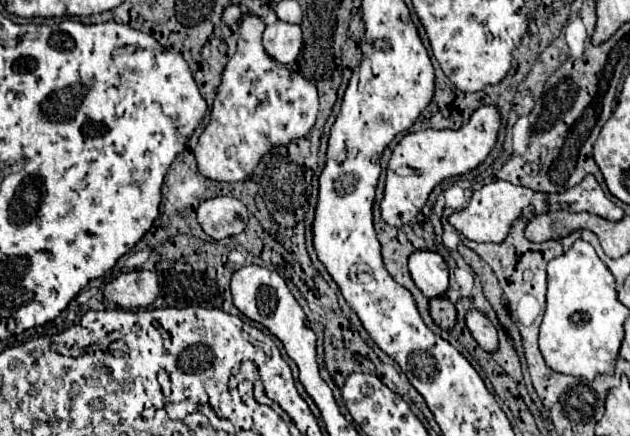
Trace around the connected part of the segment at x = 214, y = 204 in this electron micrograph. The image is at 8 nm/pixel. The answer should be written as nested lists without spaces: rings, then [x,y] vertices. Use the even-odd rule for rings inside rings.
[[[216,196],[202,202],[196,214],[202,230],[214,240],[236,236],[248,224],[246,206],[230,196]]]

